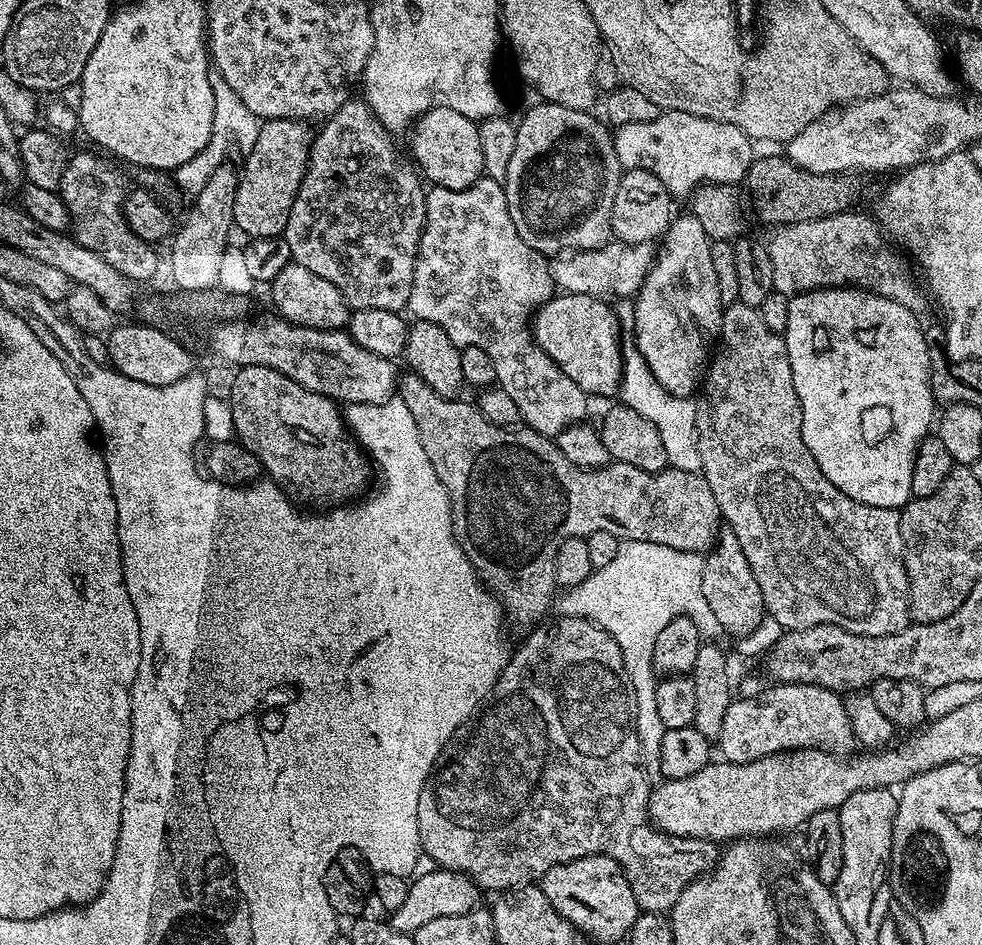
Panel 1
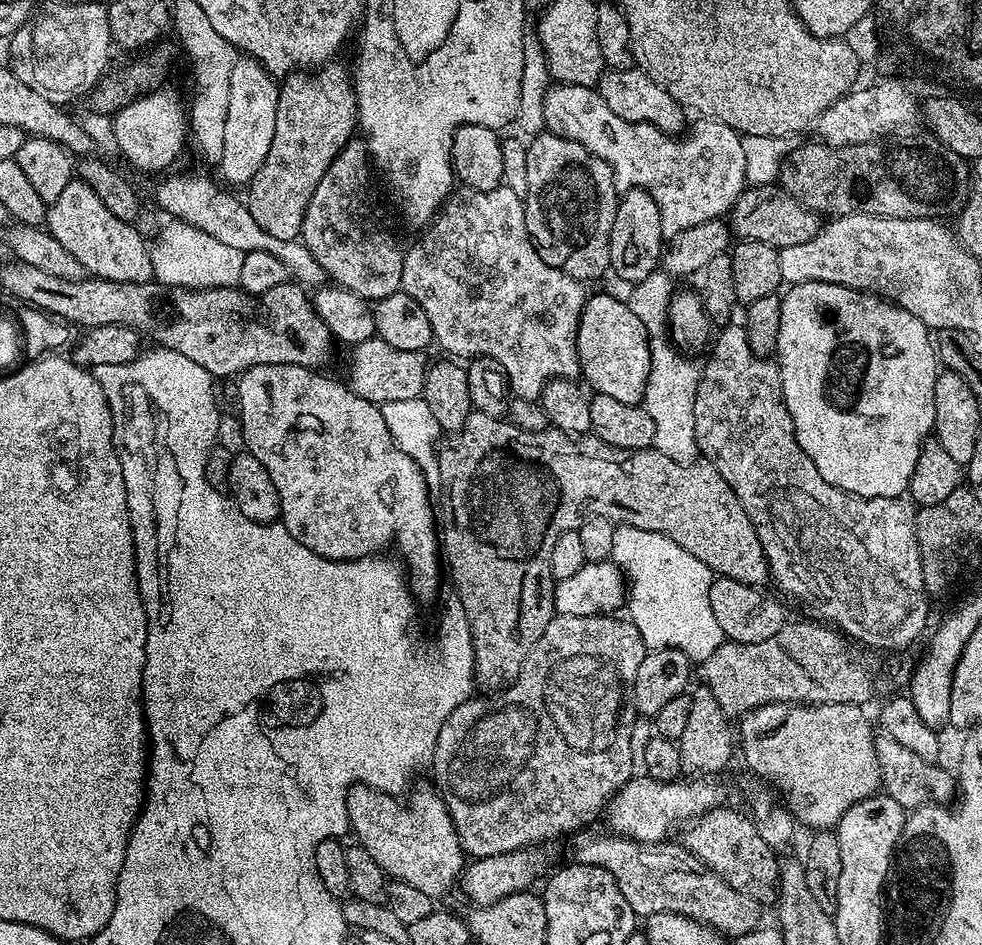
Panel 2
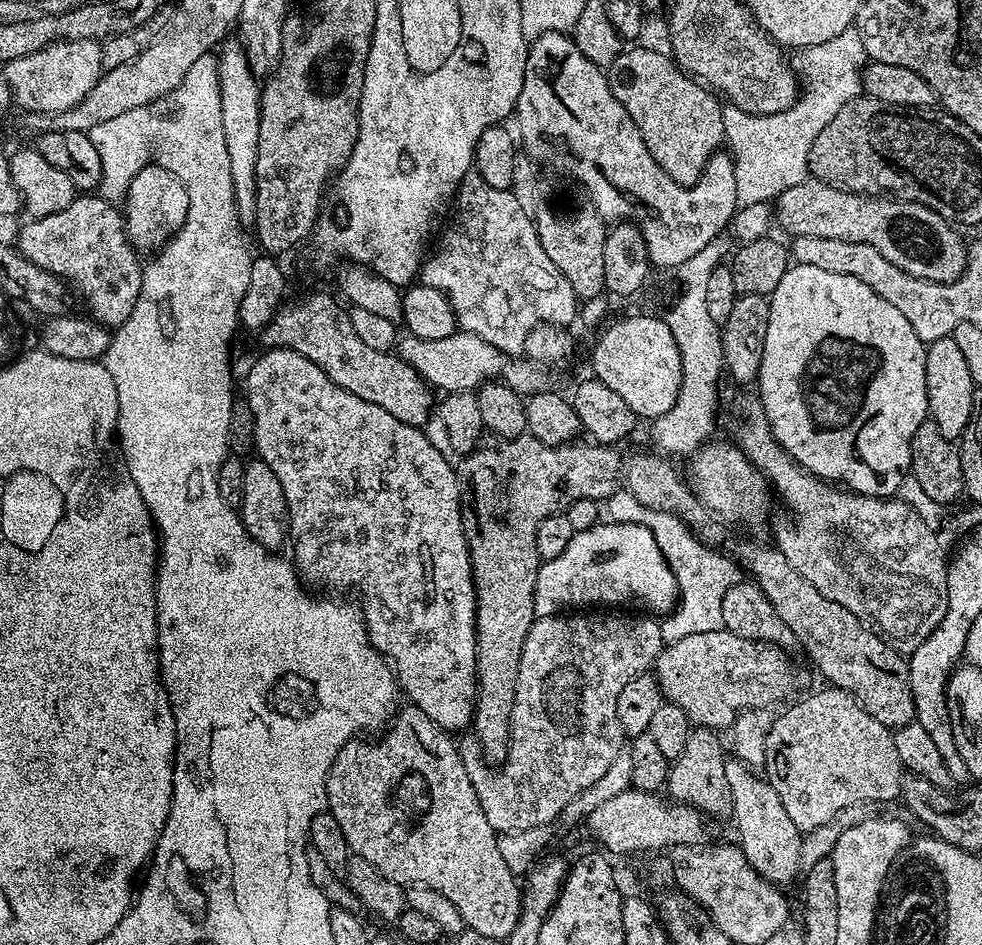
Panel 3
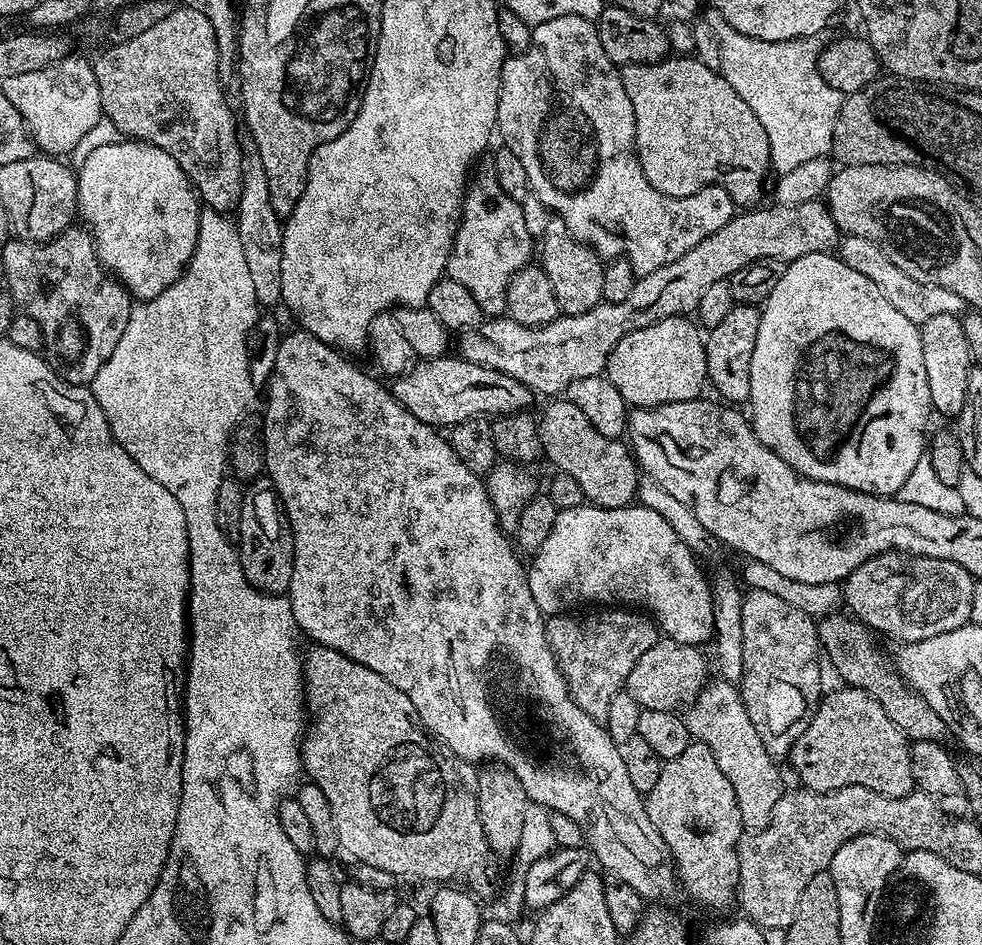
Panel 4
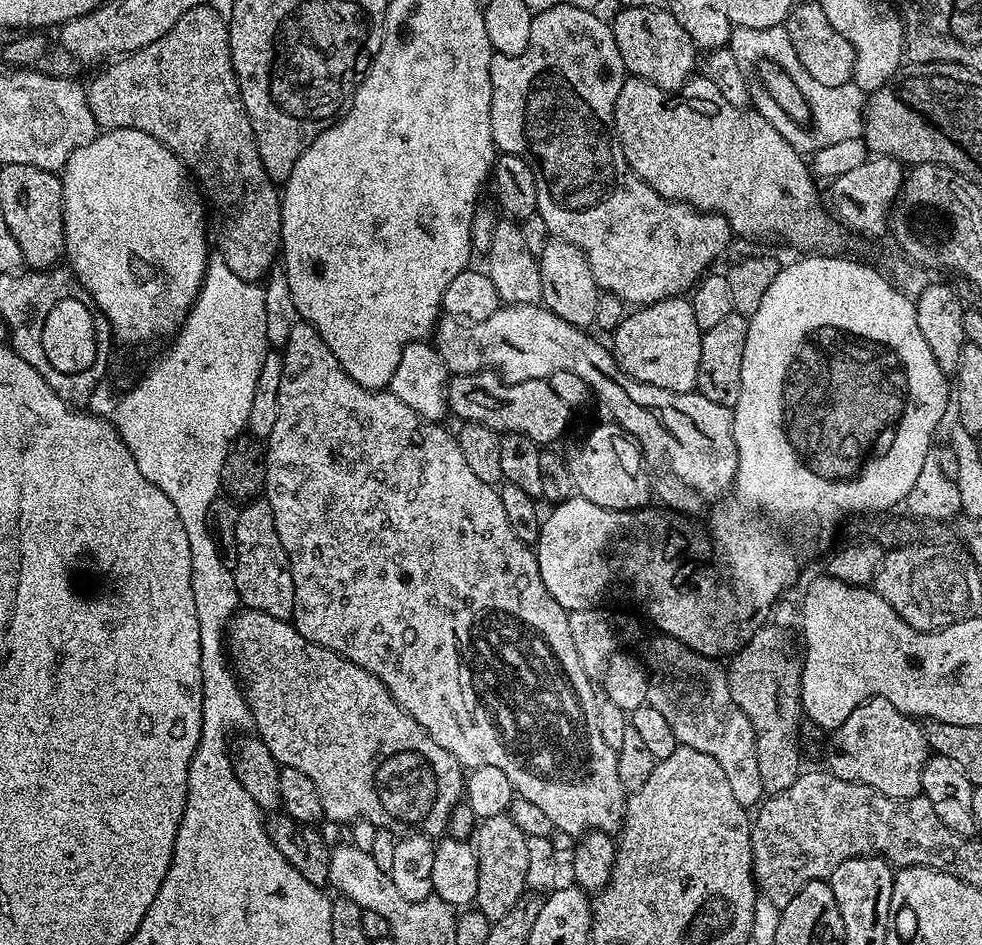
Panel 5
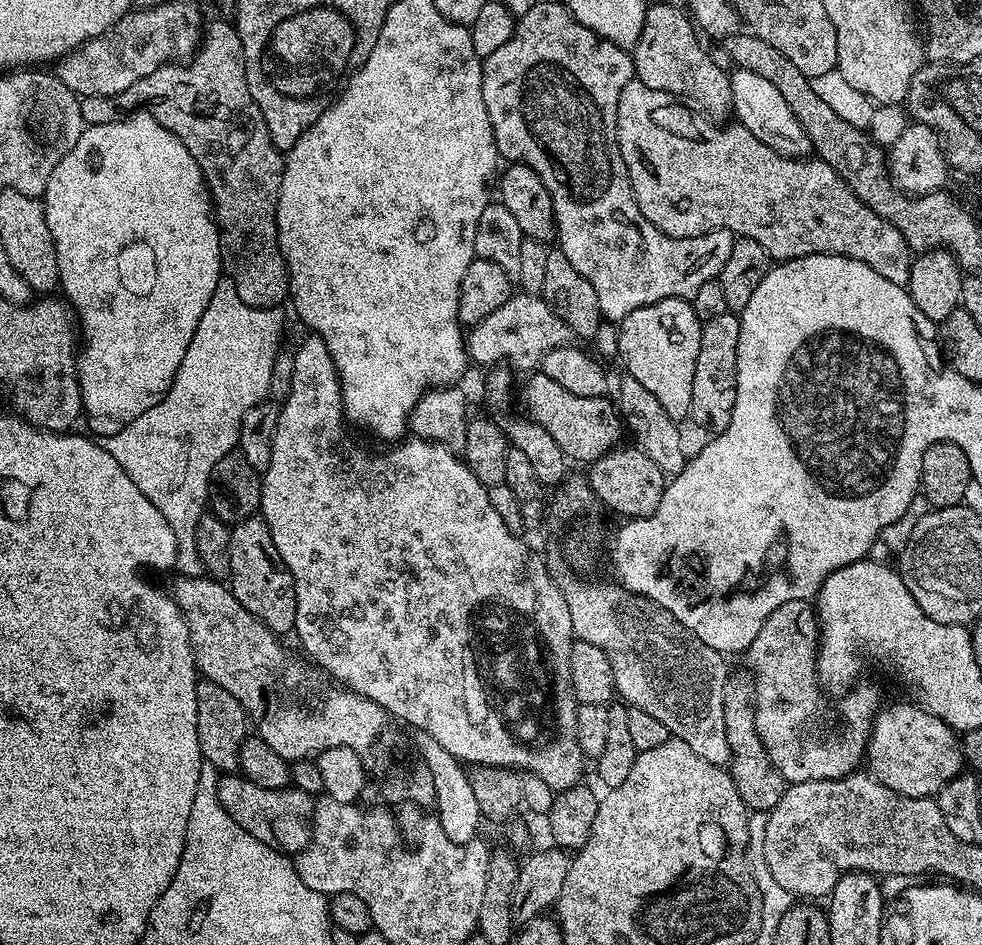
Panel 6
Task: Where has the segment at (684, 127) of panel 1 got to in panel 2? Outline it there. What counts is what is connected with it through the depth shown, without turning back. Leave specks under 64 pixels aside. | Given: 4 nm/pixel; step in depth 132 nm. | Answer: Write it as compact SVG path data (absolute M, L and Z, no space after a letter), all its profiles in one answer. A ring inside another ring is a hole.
M553 83L544 98L545 129L555 136L565 136L586 146L590 154L602 158L612 168L613 177L621 189L645 188L650 198L658 202L658 210L662 214L662 234L665 238L676 237L699 223L727 217L748 184L746 158L742 151L744 137L717 120L700 118L697 121L692 129L687 129L689 132L685 140L676 140L680 138L649 124L618 118L618 114L614 114L610 106L606 106L596 88Z

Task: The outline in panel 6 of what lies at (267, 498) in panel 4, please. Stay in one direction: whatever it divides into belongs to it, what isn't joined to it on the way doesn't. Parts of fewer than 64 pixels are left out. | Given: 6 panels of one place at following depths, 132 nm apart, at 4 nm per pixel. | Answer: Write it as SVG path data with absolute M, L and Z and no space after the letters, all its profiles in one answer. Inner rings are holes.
M259 516L246 518L232 528L230 538L230 587L234 598L274 633L291 633L296 626L296 591L292 575L274 546L270 526Z

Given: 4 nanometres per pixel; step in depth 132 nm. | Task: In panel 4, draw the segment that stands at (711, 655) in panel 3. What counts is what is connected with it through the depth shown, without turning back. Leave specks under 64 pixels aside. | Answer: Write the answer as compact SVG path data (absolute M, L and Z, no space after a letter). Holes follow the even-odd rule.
M667 638L657 639L654 646L650 646L650 650L646 650L646 654L642 654L642 658L638 658L638 662L634 662L634 670L630 670L626 691L634 698L634 702L638 702L641 709L649 708L650 710L670 710L687 709L689 704L695 704L696 699L700 697L700 692L705 684L709 683L708 664L710 668L710 660L703 656L701 649L695 644L679 644Z

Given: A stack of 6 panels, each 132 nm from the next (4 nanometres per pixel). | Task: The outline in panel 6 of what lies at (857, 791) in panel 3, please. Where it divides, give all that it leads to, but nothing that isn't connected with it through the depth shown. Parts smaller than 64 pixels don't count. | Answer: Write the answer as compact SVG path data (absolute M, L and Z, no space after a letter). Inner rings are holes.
M910 704L881 707L872 723L866 753L867 771L890 790L910 798L935 797L950 778L961 775L965 767L964 749L957 733L940 717Z

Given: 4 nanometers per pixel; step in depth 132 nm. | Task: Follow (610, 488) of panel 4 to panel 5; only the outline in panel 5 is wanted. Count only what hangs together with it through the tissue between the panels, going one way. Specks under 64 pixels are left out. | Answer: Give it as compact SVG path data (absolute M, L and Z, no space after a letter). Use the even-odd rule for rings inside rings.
M607 422L580 436L568 452L563 453L570 466L570 478L574 478L574 489L594 506L602 506L611 512L634 512L649 507L648 499L654 496L654 481L648 477L646 457L637 441L633 440L619 424Z

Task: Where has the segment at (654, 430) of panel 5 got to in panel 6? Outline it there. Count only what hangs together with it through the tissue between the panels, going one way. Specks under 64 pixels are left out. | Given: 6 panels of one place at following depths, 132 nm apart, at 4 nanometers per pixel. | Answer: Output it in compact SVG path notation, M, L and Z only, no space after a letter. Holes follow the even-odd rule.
M514 294L502 302L494 314L486 314L482 322L471 325L466 336L466 347L473 365L500 366L507 362L513 369L532 370L546 354L550 354L550 350L565 347L573 336L564 319L548 305L543 295Z

